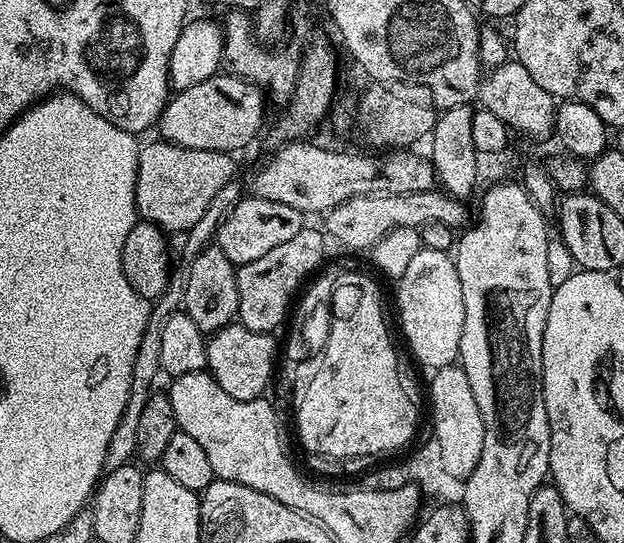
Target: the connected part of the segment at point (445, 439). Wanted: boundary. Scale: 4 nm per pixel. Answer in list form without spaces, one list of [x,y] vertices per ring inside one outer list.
[[[460,363],[448,364],[432,373],[433,381],[429,384],[429,412],[433,415],[433,430],[431,436],[439,440],[440,457],[443,467],[451,477],[464,481],[479,466],[479,454],[483,454],[483,414],[479,414],[479,405],[475,402],[475,394],[471,394],[471,382],[467,382],[467,374]]]

